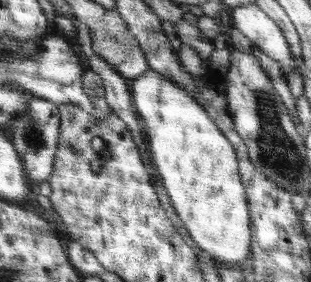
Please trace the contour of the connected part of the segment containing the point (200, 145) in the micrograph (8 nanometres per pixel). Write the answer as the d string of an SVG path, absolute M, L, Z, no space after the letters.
M148 69L144 75L129 81L129 85L133 106L146 123L154 165L162 177L162 184L176 215L182 219L194 242L214 259L231 266L241 263L250 251L250 216L245 188L239 176L237 155L232 144L223 136L218 125L210 119L206 109L196 98L160 73Z

